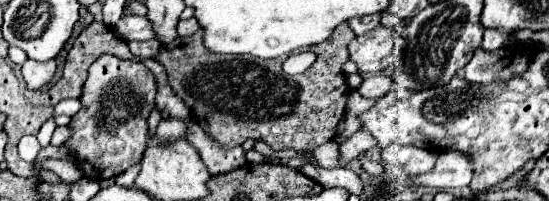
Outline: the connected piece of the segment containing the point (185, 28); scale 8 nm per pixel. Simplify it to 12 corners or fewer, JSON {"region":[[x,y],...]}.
{"region":[[196,18],[180,20],[177,34],[180,37],[191,36],[200,30]]}

